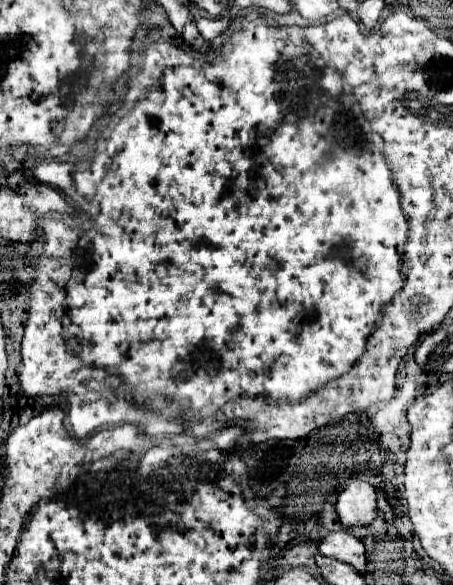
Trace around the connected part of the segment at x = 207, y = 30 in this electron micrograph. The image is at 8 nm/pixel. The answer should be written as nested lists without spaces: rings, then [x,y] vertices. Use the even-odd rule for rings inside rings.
[[[196,18],[194,22],[196,22],[196,28],[204,40],[216,38],[226,28],[224,18]]]

